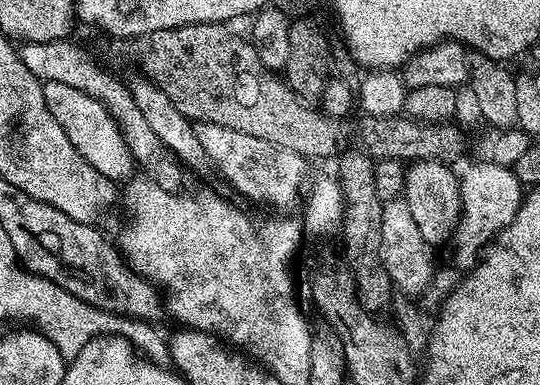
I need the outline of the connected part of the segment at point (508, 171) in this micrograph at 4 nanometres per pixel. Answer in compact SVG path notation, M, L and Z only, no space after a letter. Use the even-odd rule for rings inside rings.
M492 162L473 164L459 176L461 182L461 221L451 241L453 264L460 270L472 270L479 263L479 257L488 249L490 242L513 222L521 208L523 185L512 167Z

